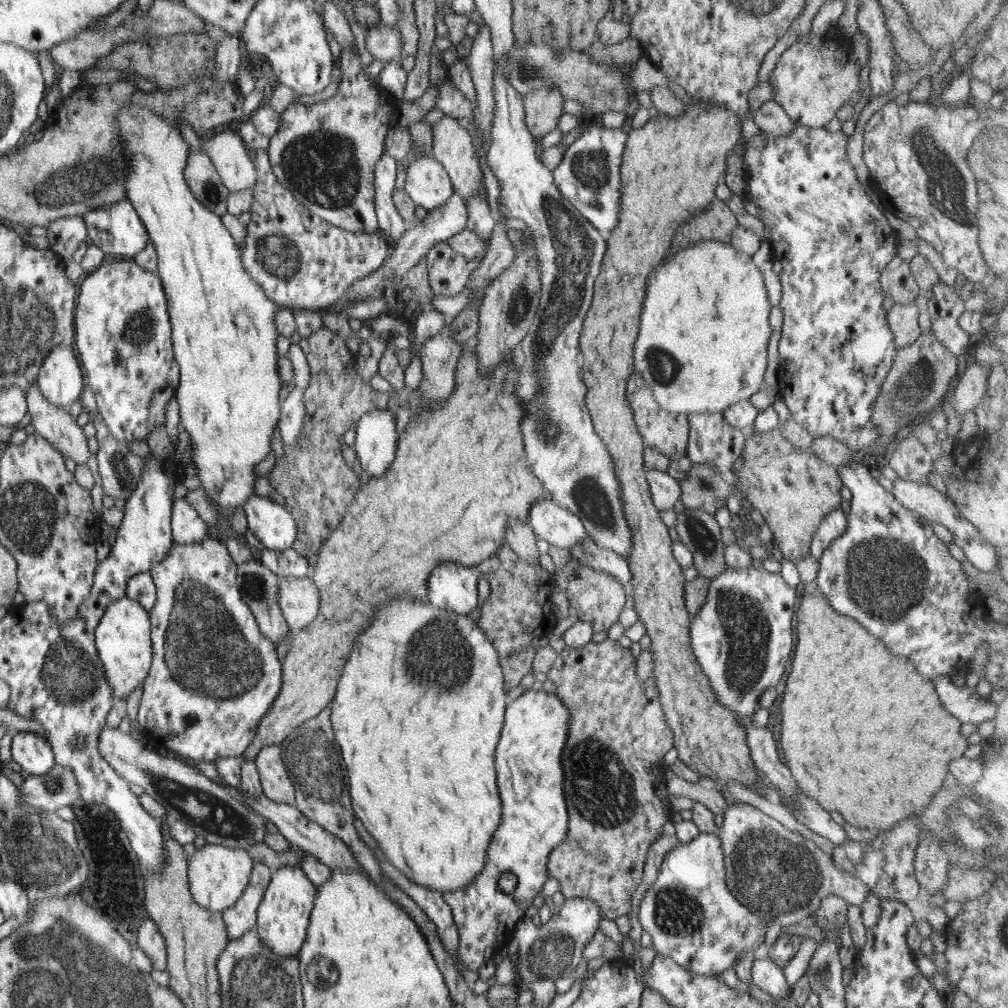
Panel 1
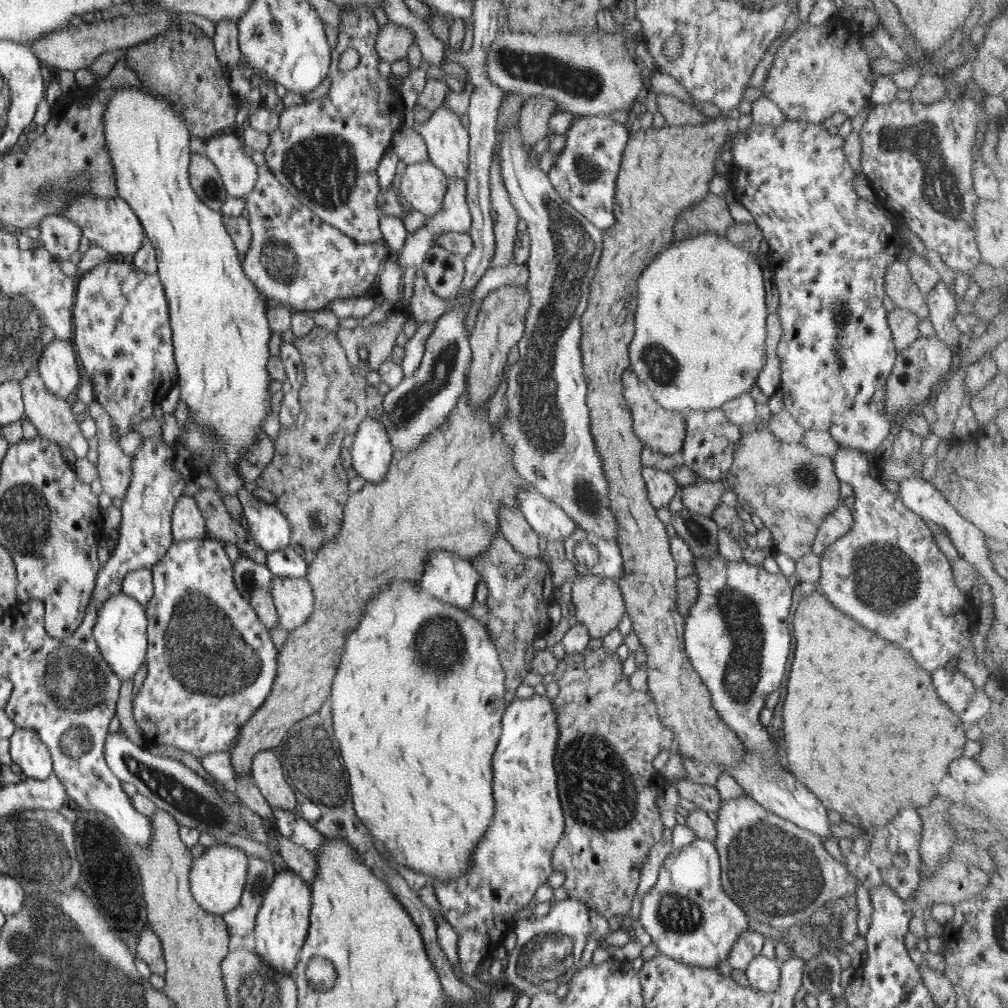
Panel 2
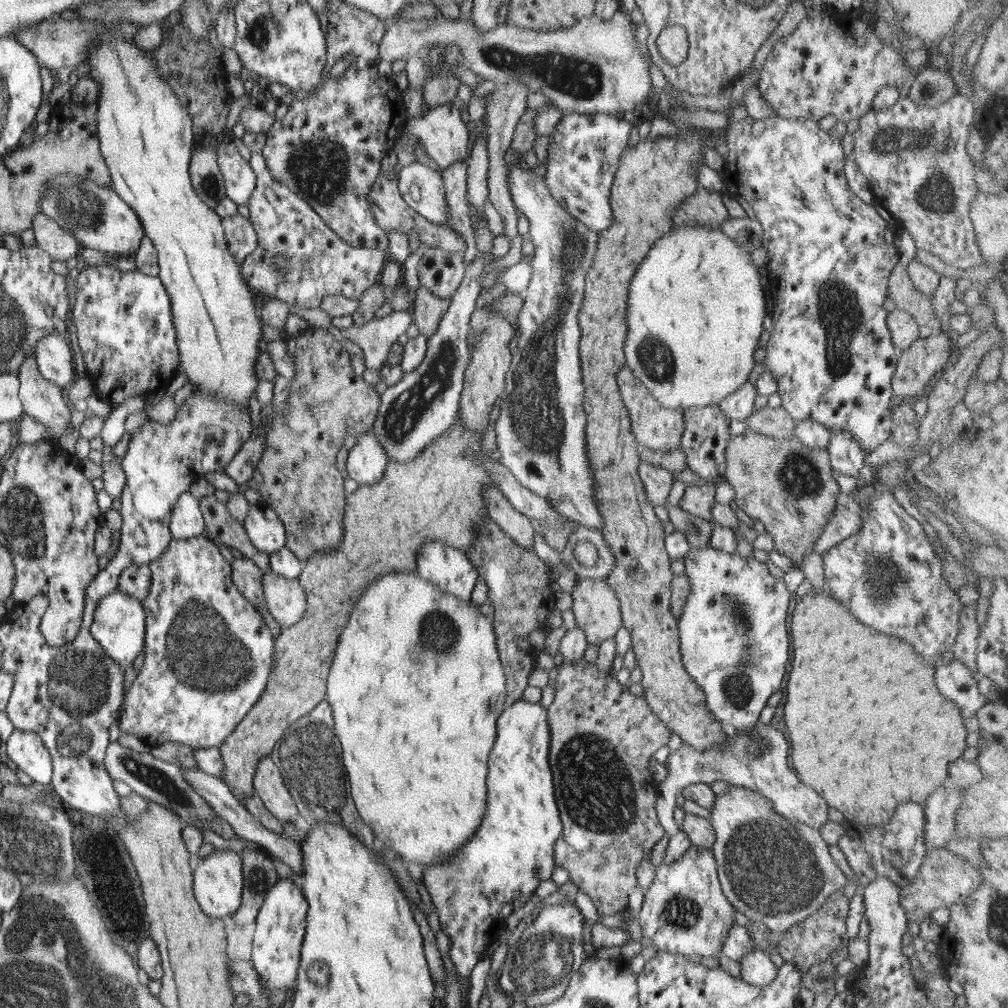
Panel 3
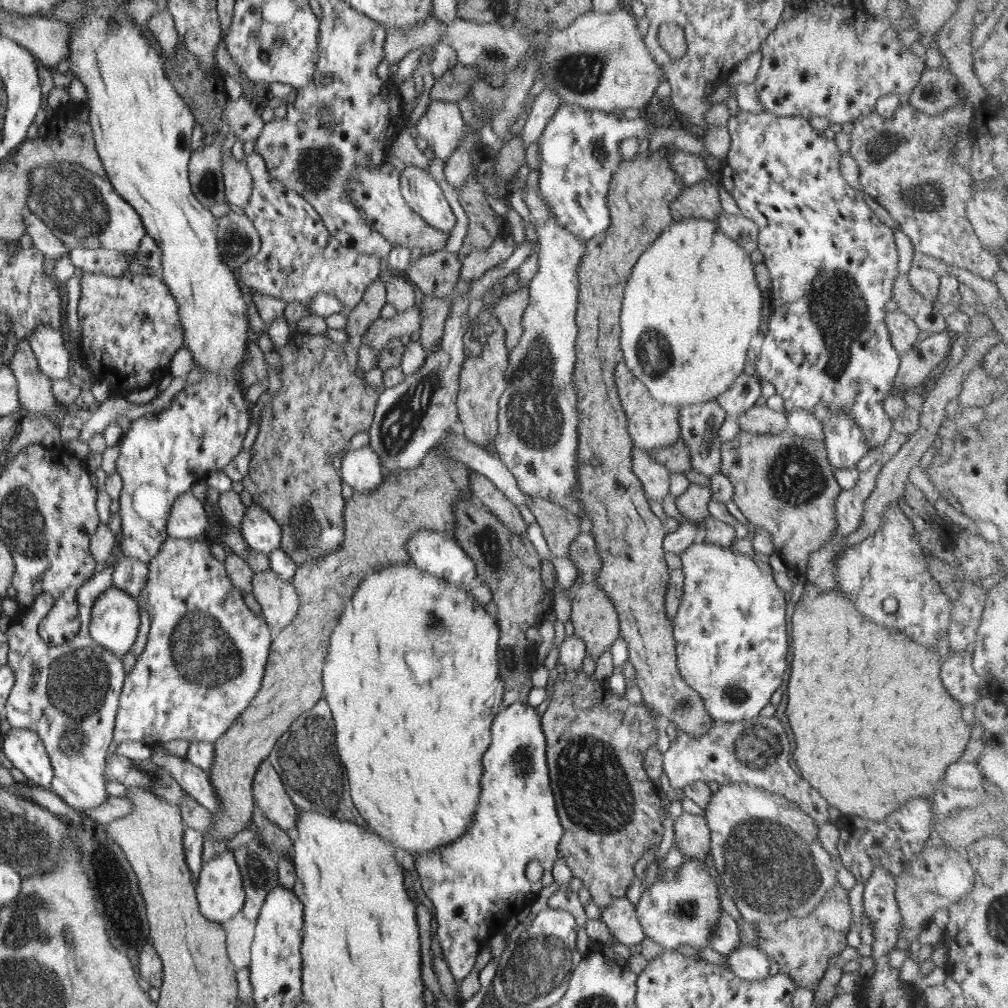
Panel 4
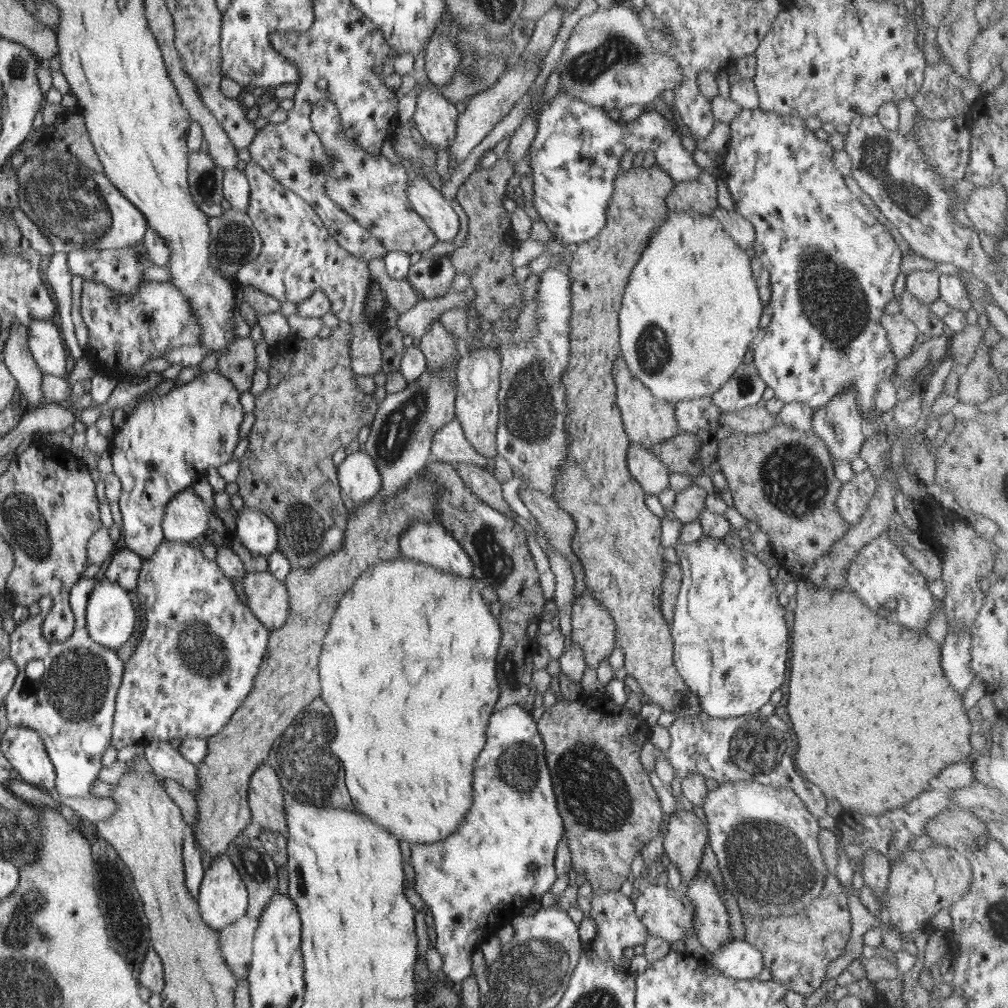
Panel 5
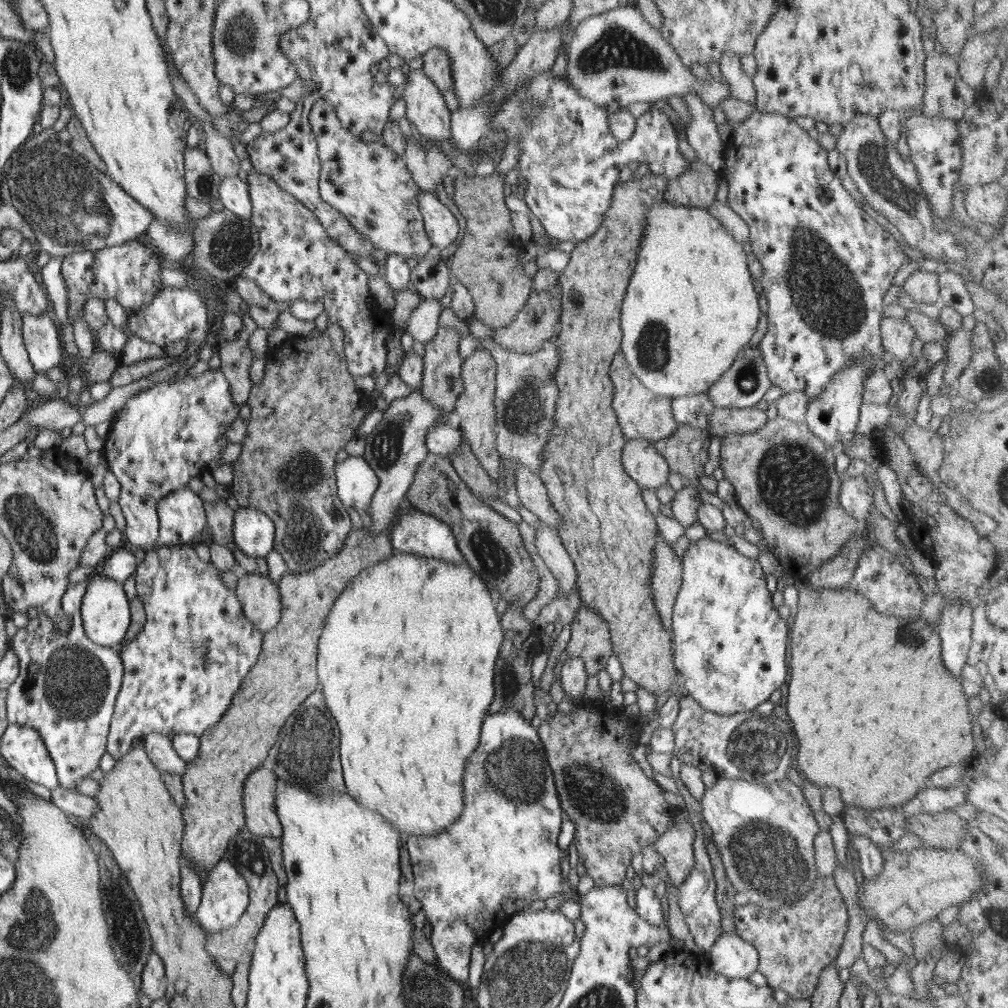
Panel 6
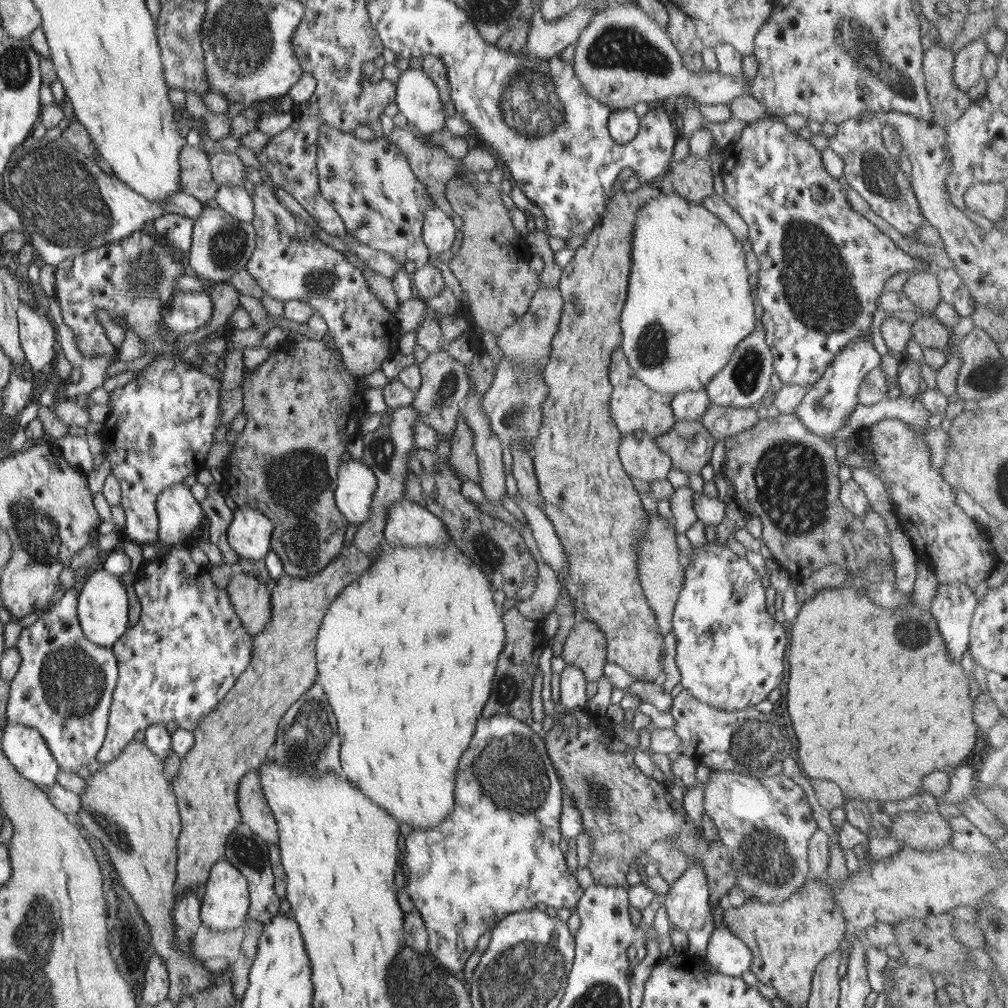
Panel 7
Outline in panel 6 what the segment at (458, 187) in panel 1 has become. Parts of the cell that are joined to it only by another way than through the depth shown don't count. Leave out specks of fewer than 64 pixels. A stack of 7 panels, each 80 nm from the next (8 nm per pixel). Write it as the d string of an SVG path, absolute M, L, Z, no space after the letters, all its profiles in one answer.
M423 69L410 71L400 86L402 98L406 100L407 120L416 127L419 134L430 140L449 140L451 138L451 111L440 89L428 78Z

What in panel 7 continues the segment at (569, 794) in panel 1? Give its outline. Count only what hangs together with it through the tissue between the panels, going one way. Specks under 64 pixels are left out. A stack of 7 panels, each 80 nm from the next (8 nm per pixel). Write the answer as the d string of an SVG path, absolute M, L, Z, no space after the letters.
M594 719L587 728L578 729L554 726L552 730L542 734L547 753L553 762L556 774L558 774L561 785L566 785L566 789L572 795L572 801L582 816L583 830L591 834L590 858L587 867L598 885L619 886L626 880L630 862L634 860L636 852L646 852L648 846L660 839L672 839L675 845L687 854L689 866L700 863L705 868L708 884L710 885L711 909L715 910L719 900L726 895L737 884L737 876L731 865L731 856L728 849L723 845L721 839L716 843L706 843L703 833L697 833L692 819L684 810L682 803L676 803L670 794L669 788L658 783L651 777L647 777L644 772L634 762L632 753L614 753L608 749L608 745L596 739L595 733L601 733L595 726Z

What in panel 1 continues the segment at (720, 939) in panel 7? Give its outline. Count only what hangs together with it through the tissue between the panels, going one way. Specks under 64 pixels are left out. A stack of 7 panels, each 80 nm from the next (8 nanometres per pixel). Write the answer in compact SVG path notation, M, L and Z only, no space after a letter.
M765 953L753 962L751 975L753 984L773 997L784 997L785 994L789 994L789 984L782 967L779 967Z

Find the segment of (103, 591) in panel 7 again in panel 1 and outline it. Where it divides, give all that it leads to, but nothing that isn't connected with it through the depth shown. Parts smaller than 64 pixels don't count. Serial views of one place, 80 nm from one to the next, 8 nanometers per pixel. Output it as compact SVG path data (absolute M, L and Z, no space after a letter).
M127 596L114 600L114 606L105 613L106 618L101 618L102 626L98 626L98 659L102 658L106 678L114 691L114 702L118 704L124 696L130 697L148 677L153 663L152 619L141 603Z

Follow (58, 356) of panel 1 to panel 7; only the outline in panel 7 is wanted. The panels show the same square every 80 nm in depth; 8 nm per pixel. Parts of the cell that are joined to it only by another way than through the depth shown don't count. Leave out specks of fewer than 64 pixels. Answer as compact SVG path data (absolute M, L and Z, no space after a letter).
M29 305L18 307L18 326L20 328L20 341L25 357L31 364L31 370L38 372L46 368L55 357L54 342L56 334L50 320L36 314Z

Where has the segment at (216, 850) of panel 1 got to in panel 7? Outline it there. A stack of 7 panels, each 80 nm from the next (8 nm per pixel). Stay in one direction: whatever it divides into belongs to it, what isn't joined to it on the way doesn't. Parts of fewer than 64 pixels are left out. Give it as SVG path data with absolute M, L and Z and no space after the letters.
M218 861L212 866L206 891L201 901L199 917L201 923L213 931L230 931L239 928L248 918L249 888L247 878L228 861Z

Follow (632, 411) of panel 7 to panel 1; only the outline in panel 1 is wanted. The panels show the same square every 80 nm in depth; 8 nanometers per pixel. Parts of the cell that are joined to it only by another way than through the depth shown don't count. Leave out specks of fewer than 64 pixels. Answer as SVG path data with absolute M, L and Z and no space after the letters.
M636 372L628 377L626 398L646 446L660 450L668 460L678 461L680 457L686 456L686 446L689 441L689 417L686 413L673 413L662 408L656 402L650 385Z

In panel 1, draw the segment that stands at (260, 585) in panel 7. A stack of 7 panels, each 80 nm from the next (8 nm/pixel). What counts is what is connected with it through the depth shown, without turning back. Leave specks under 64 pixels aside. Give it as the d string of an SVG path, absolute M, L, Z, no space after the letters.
M279 577L279 607L294 634L318 616L320 593L315 582L304 577Z

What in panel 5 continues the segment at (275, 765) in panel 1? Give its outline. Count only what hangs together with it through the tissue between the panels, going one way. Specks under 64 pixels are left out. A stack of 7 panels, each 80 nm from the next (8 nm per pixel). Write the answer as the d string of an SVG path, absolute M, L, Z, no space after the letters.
M262 763L250 778L248 800L252 818L242 835L257 838L264 829L286 834L285 796L276 771Z

